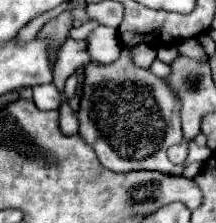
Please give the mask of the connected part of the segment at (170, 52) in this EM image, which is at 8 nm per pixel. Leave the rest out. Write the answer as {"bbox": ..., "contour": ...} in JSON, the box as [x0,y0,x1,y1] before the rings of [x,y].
{"bbox":[157,46,177,64],"contour":[[[159,46],[157,48],[157,60],[165,62],[165,64],[171,64],[175,58],[177,58],[177,48],[175,46]]]}

